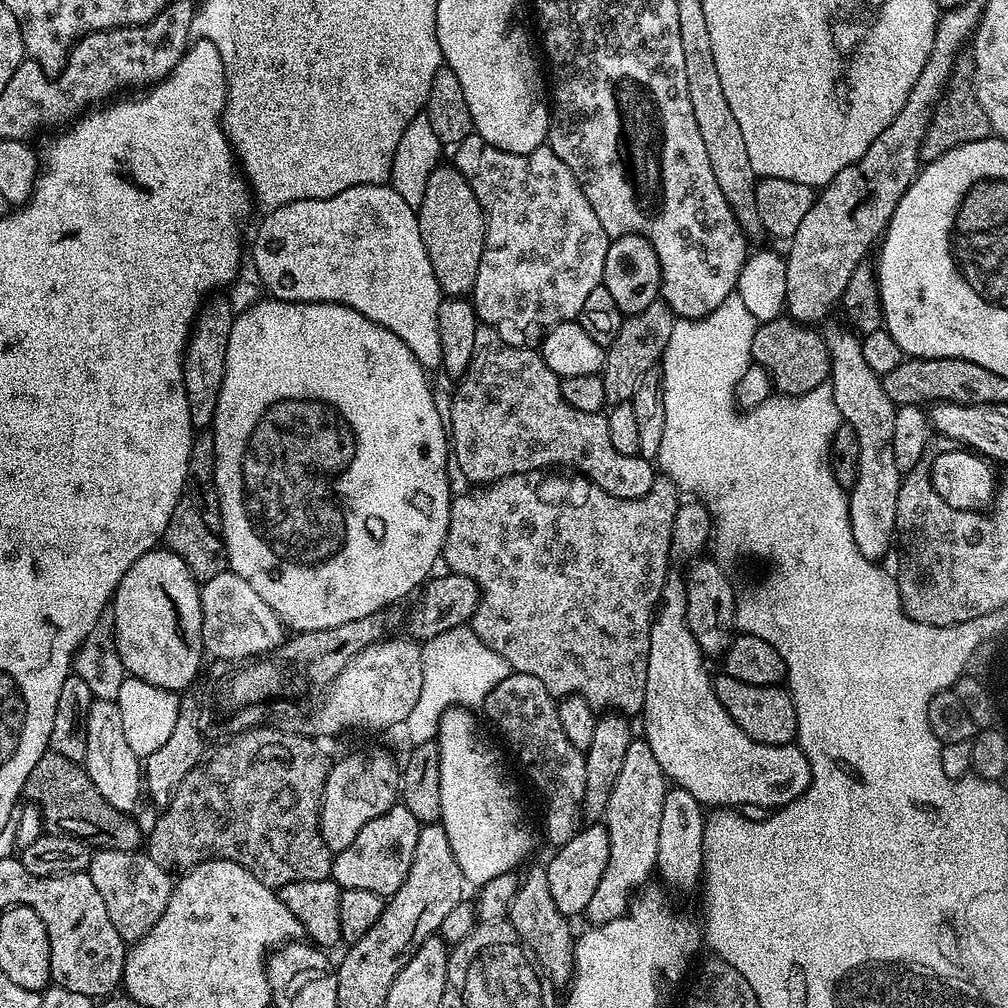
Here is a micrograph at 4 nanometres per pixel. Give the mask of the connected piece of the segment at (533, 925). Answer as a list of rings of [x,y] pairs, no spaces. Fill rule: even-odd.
[[[543,867],[534,869],[528,877],[524,876],[519,881],[519,888],[515,890],[513,900],[509,904],[506,920],[532,949],[547,979],[556,986],[567,985],[574,971],[576,936],[568,925],[571,924],[569,917],[561,914],[558,906],[554,906],[554,897],[550,895],[548,873]]]

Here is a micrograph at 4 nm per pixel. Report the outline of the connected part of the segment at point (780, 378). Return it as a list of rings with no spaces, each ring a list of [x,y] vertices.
[[[781,314],[759,325],[752,343],[752,358],[770,374],[772,387],[786,396],[801,396],[822,386],[832,375],[832,363],[823,335],[807,324]]]

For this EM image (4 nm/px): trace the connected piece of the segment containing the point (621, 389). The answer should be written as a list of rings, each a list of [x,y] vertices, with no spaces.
[[[663,302],[646,306],[646,310],[625,319],[624,324],[618,330],[618,338],[614,338],[614,342],[607,345],[604,370],[601,373],[609,405],[631,401],[641,378],[661,363],[676,322],[677,317]]]

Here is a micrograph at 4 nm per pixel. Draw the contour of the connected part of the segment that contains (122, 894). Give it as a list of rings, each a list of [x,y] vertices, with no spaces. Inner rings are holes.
[[[100,848],[93,851],[87,874],[94,886],[98,886],[102,902],[106,902],[106,914],[110,914],[110,922],[114,922],[118,934],[126,942],[141,940],[154,926],[154,922],[162,918],[166,902],[170,902],[173,877],[164,872],[162,866],[158,866],[158,862],[148,856],[147,851],[127,852]]]

